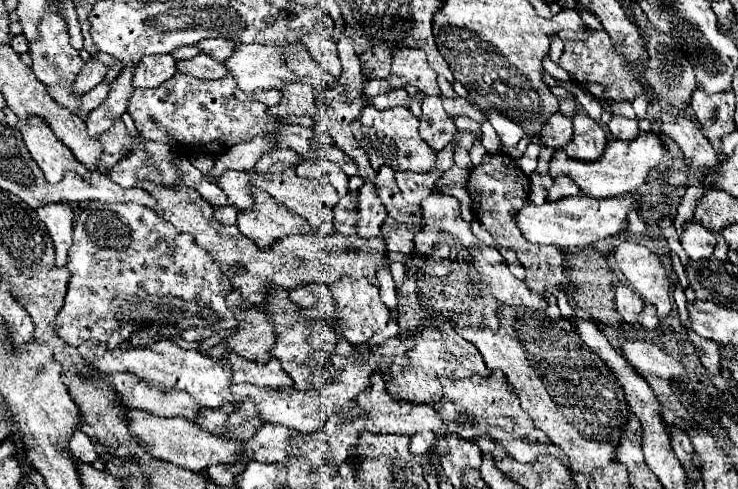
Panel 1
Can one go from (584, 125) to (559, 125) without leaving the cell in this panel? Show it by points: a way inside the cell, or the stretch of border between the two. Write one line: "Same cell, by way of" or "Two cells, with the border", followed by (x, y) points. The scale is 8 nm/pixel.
Two cells, with the border (562, 149), (566, 144), (568, 144), (568, 142), (571, 142), (573, 138), (574, 125), (572, 122), (572, 118)

